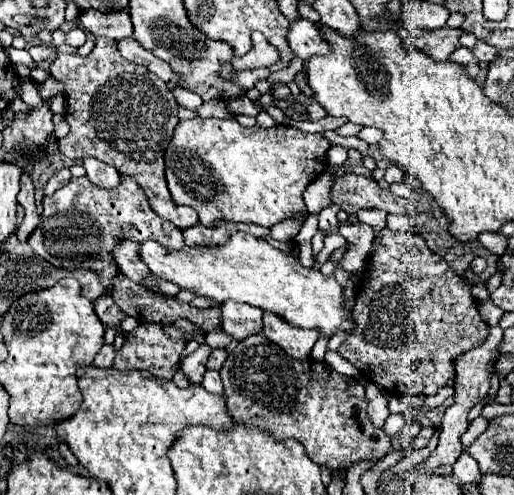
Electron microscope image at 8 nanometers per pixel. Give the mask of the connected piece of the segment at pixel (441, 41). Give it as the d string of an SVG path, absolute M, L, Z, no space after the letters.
M443 26L437 30L419 32L419 38L423 38L423 42L419 42L419 38L405 38L405 44L417 48L423 46L421 50L425 50L425 54L433 56L435 60L447 60L455 52L461 34L465 34L465 30Z

